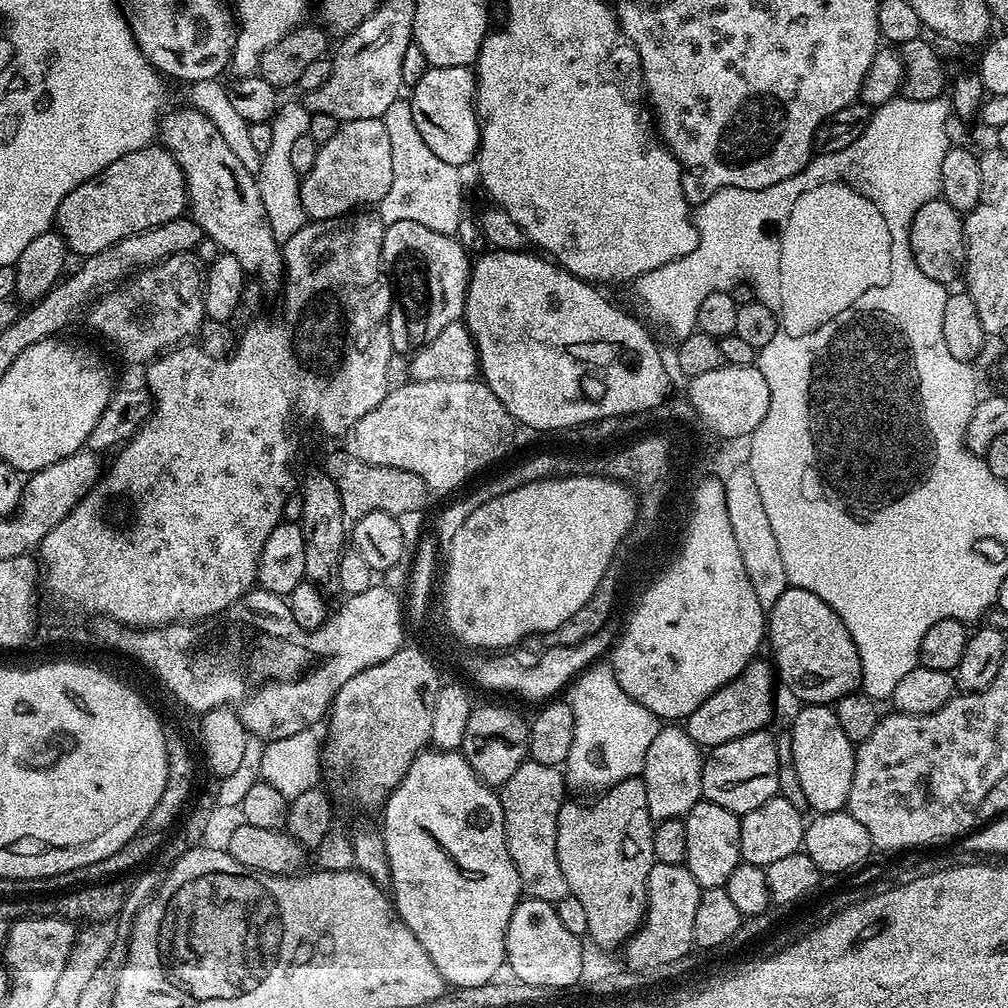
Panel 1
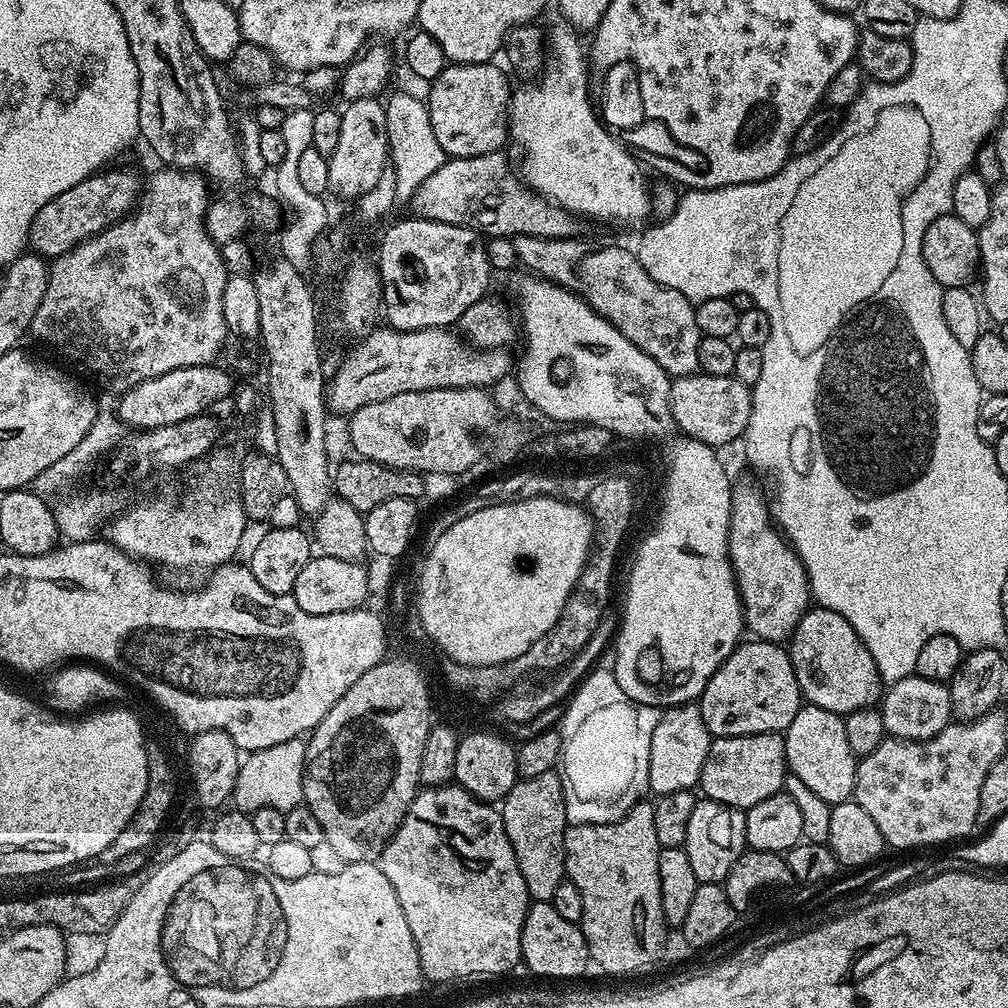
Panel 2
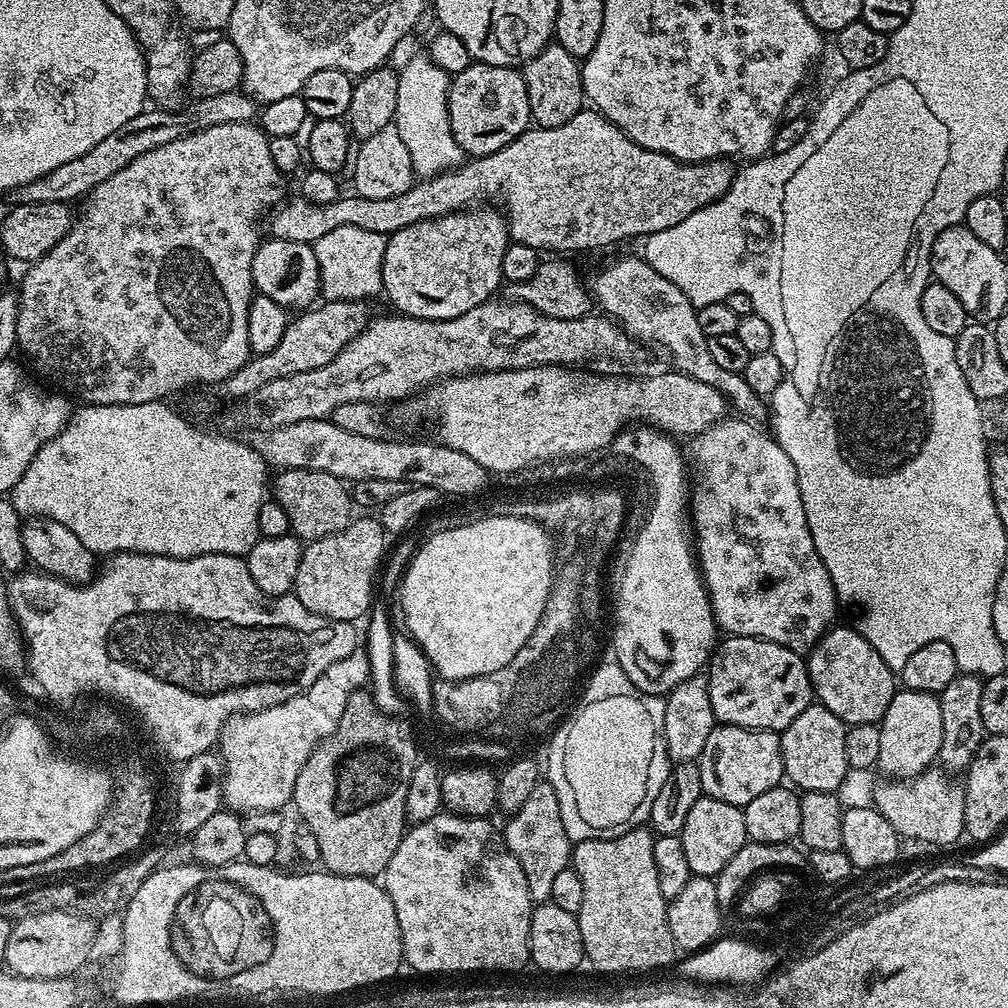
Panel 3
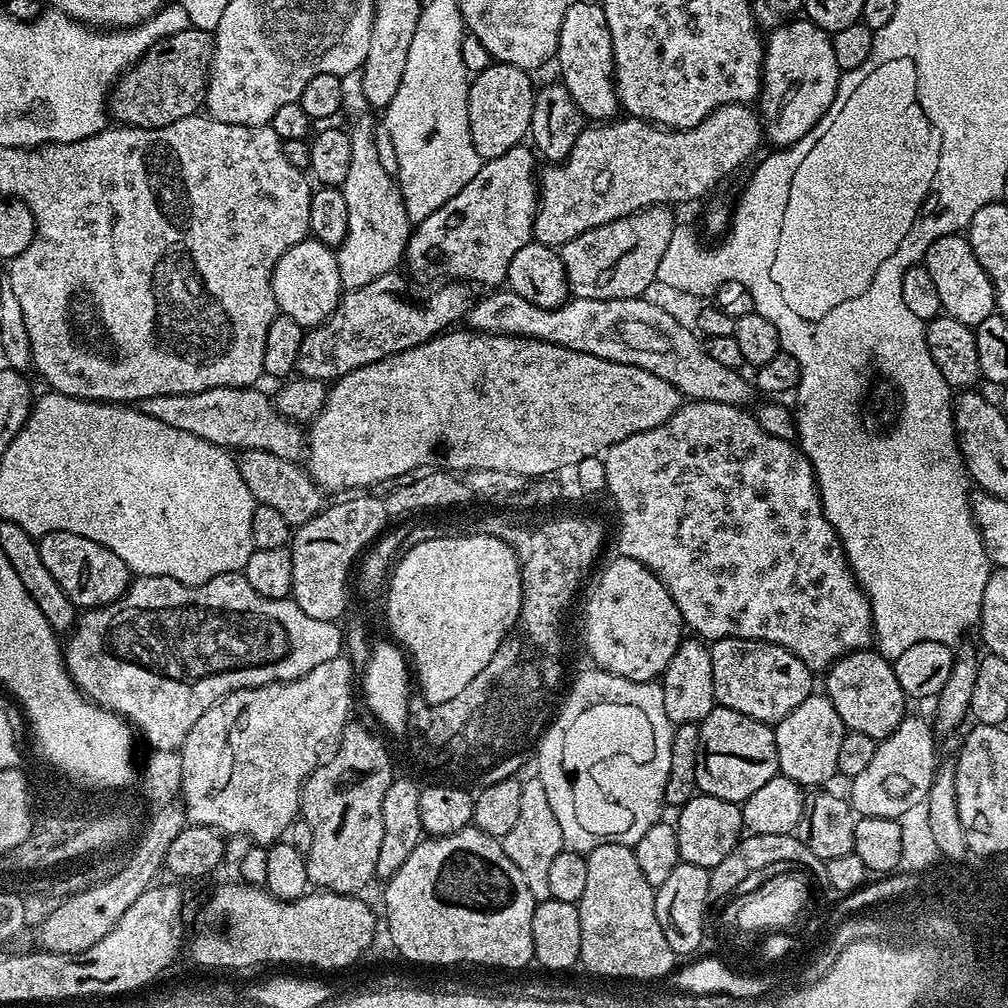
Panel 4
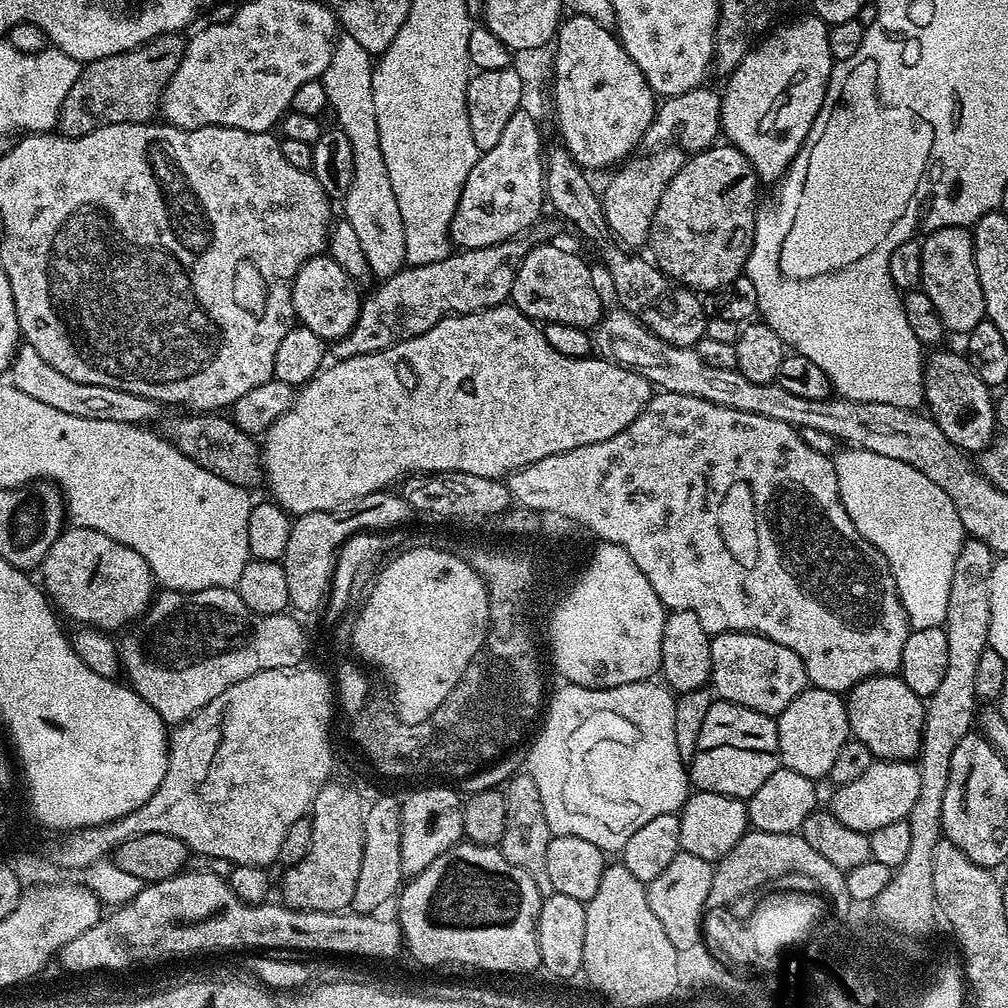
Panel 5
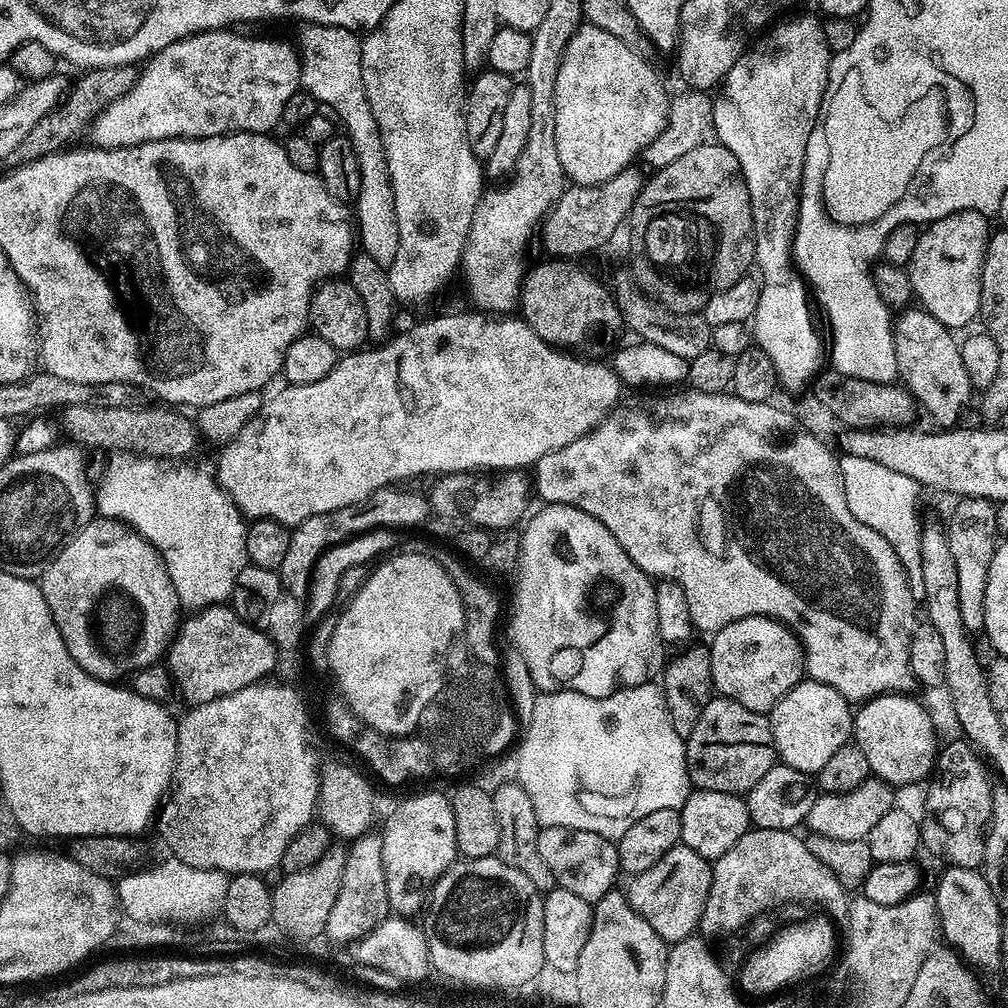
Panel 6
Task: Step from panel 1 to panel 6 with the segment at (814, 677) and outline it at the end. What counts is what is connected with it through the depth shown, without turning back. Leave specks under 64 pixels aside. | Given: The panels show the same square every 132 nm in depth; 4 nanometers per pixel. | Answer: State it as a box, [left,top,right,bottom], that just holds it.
[854,694,938,786]

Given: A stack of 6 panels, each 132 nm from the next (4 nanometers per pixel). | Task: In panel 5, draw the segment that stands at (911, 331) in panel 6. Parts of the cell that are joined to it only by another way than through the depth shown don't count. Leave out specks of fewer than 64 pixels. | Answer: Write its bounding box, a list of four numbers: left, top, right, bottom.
[924,352,997,454]

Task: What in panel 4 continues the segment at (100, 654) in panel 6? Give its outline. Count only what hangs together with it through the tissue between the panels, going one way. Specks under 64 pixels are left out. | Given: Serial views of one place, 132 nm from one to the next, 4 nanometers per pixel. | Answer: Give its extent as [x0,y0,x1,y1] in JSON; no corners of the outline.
[38,532,128,610]

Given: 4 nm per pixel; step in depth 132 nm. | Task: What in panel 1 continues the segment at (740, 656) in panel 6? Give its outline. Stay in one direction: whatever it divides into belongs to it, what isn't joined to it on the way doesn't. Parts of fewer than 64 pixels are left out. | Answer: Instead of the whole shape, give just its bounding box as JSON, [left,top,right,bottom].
[686,658,774,750]

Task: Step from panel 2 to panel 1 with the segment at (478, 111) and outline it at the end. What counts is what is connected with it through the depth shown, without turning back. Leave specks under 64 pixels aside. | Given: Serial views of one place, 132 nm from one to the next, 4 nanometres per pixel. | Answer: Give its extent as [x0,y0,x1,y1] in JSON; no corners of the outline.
[410,66,480,166]

